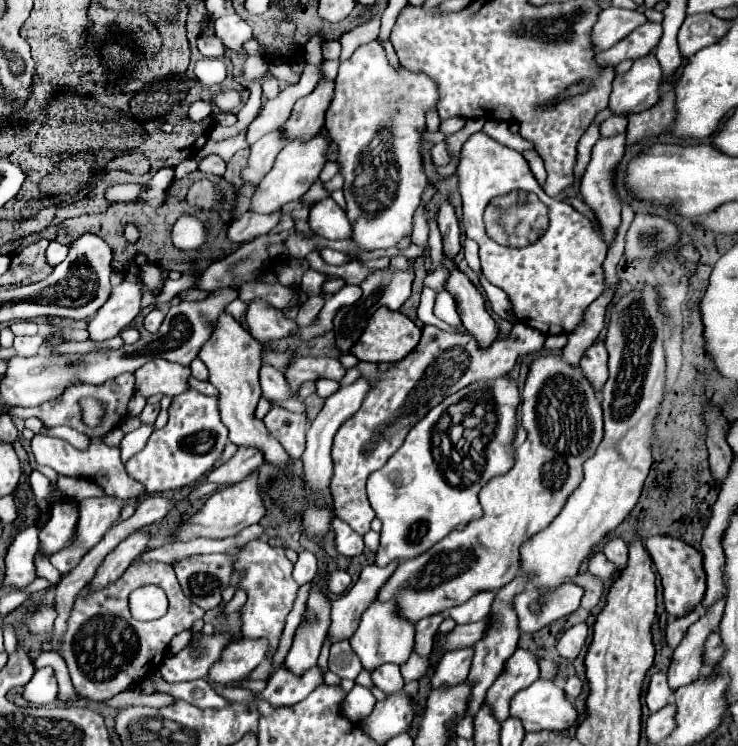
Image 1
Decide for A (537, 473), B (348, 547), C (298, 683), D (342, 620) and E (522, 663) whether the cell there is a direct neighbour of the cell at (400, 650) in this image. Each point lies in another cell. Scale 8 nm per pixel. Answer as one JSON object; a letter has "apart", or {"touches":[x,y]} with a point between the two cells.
{"A":{"touches":[397,607]},"B":"apart","C":"apart","D":{"touches":[360,617]},"E":"apart"}

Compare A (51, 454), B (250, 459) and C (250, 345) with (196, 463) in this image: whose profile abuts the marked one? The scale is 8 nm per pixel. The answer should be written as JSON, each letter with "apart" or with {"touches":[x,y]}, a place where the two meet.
{"A":{"touches":[134,478]},"B":{"touches":[211,468]},"C":{"touches":[221,419]}}

